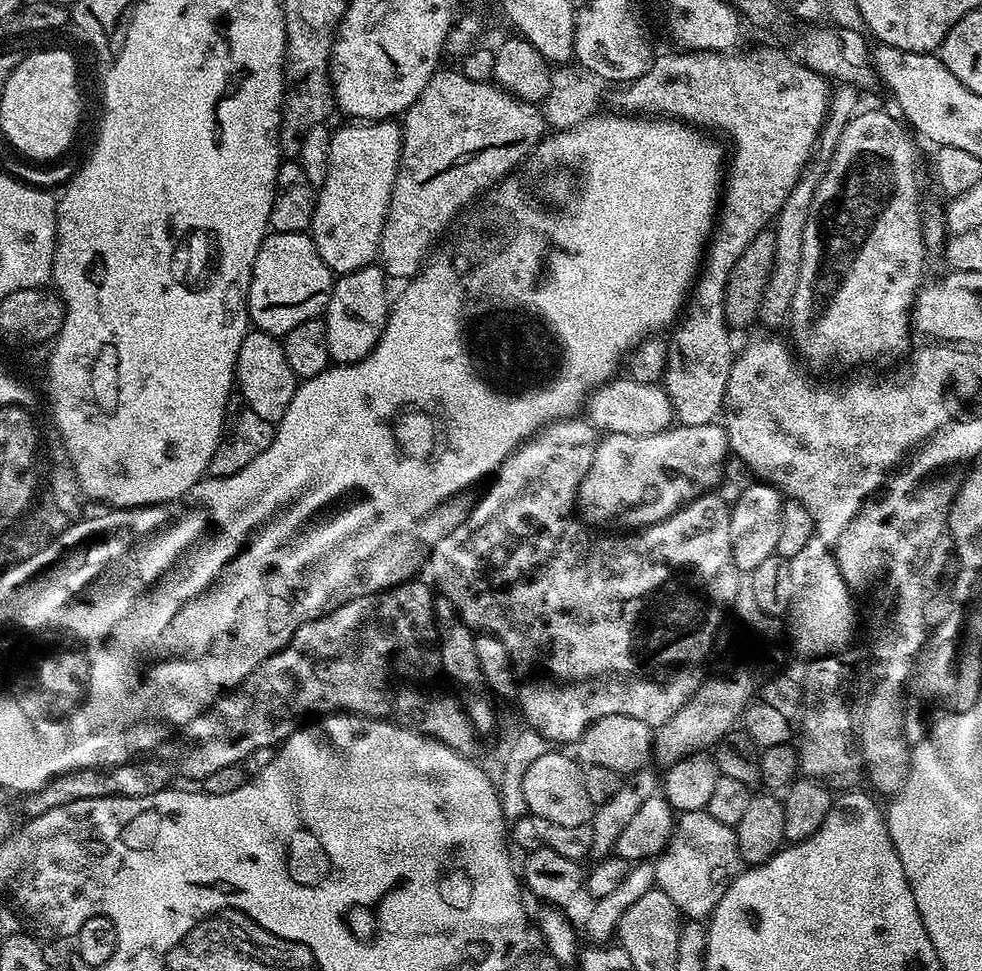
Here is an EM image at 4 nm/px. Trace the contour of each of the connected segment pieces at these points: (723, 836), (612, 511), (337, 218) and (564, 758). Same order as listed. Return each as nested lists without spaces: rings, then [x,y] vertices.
[[[706,810],[679,813],[672,838],[664,851],[655,857],[654,863],[656,887],[662,889],[670,902],[674,902],[681,917],[703,921],[711,917],[732,879],[742,871],[735,827],[718,822],[718,818],[710,818]]]
[[[716,422],[702,426],[669,426],[663,432],[650,436],[607,434],[597,443],[594,462],[590,462],[590,470],[580,479],[580,488],[576,492],[576,508],[581,517],[589,516],[584,518],[593,525],[600,524],[611,516],[620,516],[624,512],[625,529],[646,529],[670,518],[691,500],[711,493],[720,483],[724,462],[729,456],[730,449],[724,429]]]
[[[395,119],[371,122],[348,122],[345,128],[335,129],[330,142],[330,166],[326,182],[318,189],[310,235],[322,262],[334,274],[353,272],[377,259],[388,203],[394,190],[396,171],[400,169],[400,134],[402,128]]]
[[[549,750],[542,758],[537,758],[522,778],[522,794],[526,797],[529,813],[533,817],[536,815],[540,822],[554,826],[582,826],[591,821],[594,805],[586,795],[582,764],[571,760],[564,752],[567,751]]]

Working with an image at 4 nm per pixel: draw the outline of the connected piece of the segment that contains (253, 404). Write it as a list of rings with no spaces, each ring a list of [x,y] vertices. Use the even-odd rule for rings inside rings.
[[[252,330],[245,336],[238,350],[234,384],[238,396],[244,399],[247,408],[258,414],[258,418],[279,422],[282,414],[286,414],[286,406],[290,406],[290,398],[294,398],[298,377],[294,370],[290,370],[290,362],[286,362],[283,343],[269,332]]]

